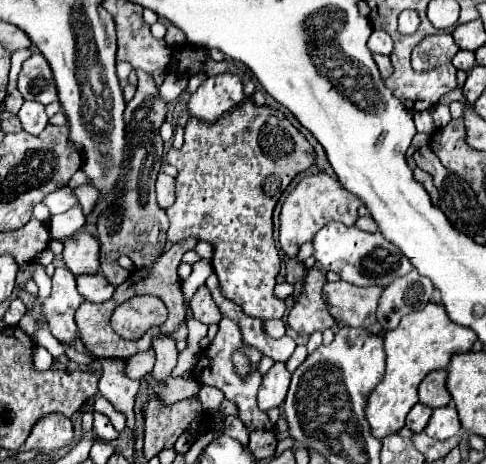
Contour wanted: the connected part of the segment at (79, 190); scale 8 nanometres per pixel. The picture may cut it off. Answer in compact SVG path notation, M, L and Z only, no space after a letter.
M86 183L86 185L80 185L80 187L76 187L76 189L74 189L74 193L76 193L76 197L78 197L80 205L82 205L82 211L84 211L84 215L88 215L88 213L94 209L94 205L96 205L98 191L96 191L94 187L90 187L90 183Z

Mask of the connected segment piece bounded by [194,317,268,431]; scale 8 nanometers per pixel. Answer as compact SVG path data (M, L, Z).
M222 319L220 321L220 329L218 329L218 335L214 339L214 343L202 351L196 367L194 367L194 377L200 381L200 383L206 383L206 385L212 385L212 387L218 387L226 399L234 401L240 409L240 419L244 421L244 425L252 431L252 429L268 429L268 417L264 411L258 409L256 405L256 393L258 393L259 386L262 383L262 375L258 373L256 369L261 358L262 353L254 347L248 347L246 345L246 357L251 361L253 370L246 375L246 377L240 377L236 375L236 369L234 369L234 363L232 363L232 355L244 345L242 341L242 335L240 335L240 329L236 327L234 321L230 319Z

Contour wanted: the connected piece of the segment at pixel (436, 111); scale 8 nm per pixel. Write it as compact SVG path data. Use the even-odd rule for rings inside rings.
M436 105L436 107L432 107L432 109L430 109L430 113L432 113L432 117L434 117L436 129L444 127L444 125L452 119L452 117L450 117L450 109L448 109L446 105Z

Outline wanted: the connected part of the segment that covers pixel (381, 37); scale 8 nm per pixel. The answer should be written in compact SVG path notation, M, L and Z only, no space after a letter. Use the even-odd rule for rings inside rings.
M374 31L368 39L368 49L372 53L382 53L382 55L390 55L392 53L392 37L386 31Z

